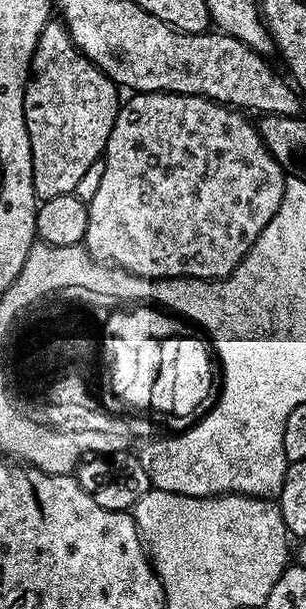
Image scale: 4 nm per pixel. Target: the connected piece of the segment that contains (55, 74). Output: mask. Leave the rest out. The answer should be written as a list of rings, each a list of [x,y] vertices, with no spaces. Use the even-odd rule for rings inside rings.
[[[62,20],[48,21],[35,48],[27,90],[23,96],[29,147],[33,155],[33,187],[36,198],[48,201],[57,195],[74,193],[77,183],[85,176],[85,171],[89,171],[89,167],[93,167],[93,163],[106,153],[109,131],[113,131],[113,123],[119,114],[119,93],[121,94],[120,86],[110,81],[73,43]]]

